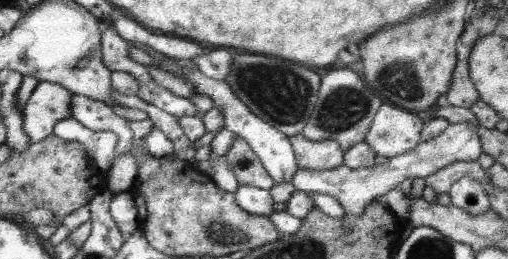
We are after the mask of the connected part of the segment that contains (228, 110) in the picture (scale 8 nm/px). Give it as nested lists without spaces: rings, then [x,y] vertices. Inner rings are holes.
[[[130,44],[130,57],[134,59],[137,63],[140,63],[144,66],[146,65],[156,65],[160,69],[166,69],[170,73],[176,73],[180,77],[188,77],[194,85],[196,85],[196,94],[200,93],[202,95],[210,95],[214,99],[215,106],[221,108],[224,113],[224,125],[212,131],[206,133],[200,140],[193,142],[193,145],[196,149],[202,146],[202,154],[210,154],[210,142],[212,142],[214,136],[220,132],[220,130],[226,128],[236,134],[242,139],[244,139],[252,151],[258,155],[258,158],[262,161],[263,167],[266,169],[266,172],[274,179],[275,184],[290,184],[294,174],[298,172],[298,163],[296,162],[296,155],[294,154],[293,146],[291,145],[289,136],[280,132],[277,128],[270,126],[265,120],[258,118],[254,113],[241,102],[241,100],[234,94],[234,91],[230,88],[230,85],[222,80],[214,80],[208,76],[204,76],[200,70],[190,70],[186,67],[182,68],[175,60],[166,60],[160,62],[152,58],[146,51],[141,48],[136,48]],[[208,150],[208,152],[206,152]]]

